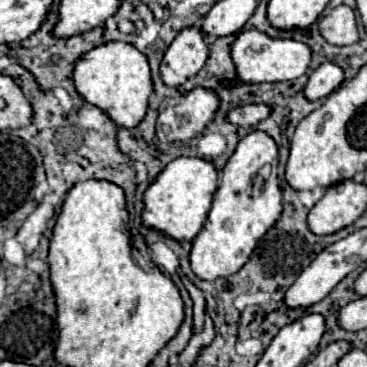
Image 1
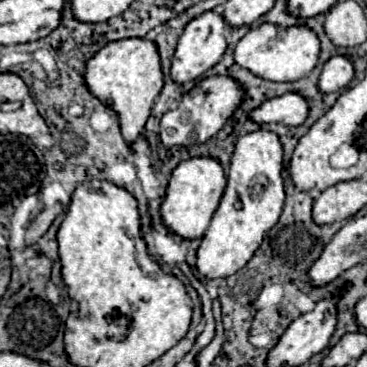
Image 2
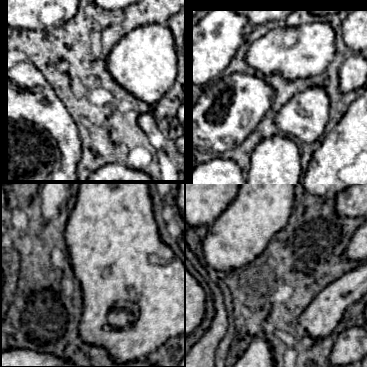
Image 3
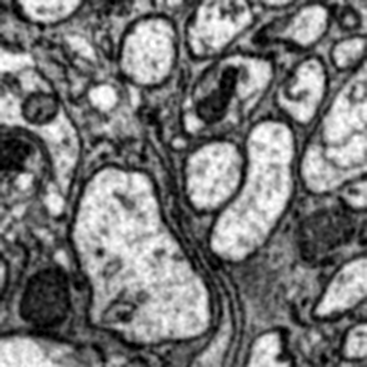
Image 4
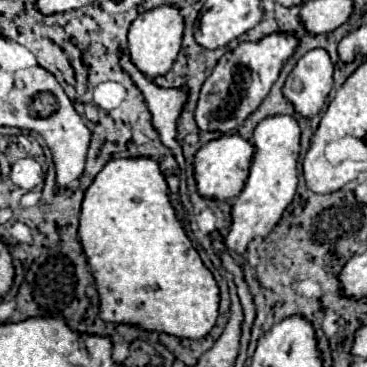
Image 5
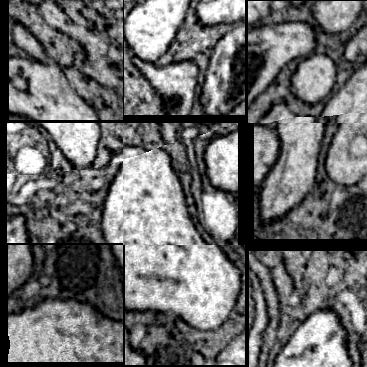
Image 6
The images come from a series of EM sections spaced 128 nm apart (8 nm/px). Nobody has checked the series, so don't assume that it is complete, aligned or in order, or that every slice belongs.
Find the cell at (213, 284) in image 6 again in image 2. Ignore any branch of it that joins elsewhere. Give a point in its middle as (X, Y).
(103, 260)

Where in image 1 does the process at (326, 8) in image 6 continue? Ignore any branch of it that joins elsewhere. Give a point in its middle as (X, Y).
(260, 59)

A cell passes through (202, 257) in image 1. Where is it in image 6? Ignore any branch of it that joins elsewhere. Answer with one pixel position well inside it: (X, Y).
(301, 128)

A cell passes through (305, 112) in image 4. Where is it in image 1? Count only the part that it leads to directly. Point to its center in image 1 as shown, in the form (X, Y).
(244, 116)

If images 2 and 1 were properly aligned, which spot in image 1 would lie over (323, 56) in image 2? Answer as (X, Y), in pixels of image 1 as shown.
(319, 56)

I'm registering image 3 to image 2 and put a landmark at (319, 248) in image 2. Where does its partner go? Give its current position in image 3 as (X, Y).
(327, 251)

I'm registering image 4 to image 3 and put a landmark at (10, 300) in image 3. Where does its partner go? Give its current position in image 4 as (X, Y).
(5, 295)

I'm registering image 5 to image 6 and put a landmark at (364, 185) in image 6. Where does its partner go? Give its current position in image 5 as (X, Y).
(346, 191)

